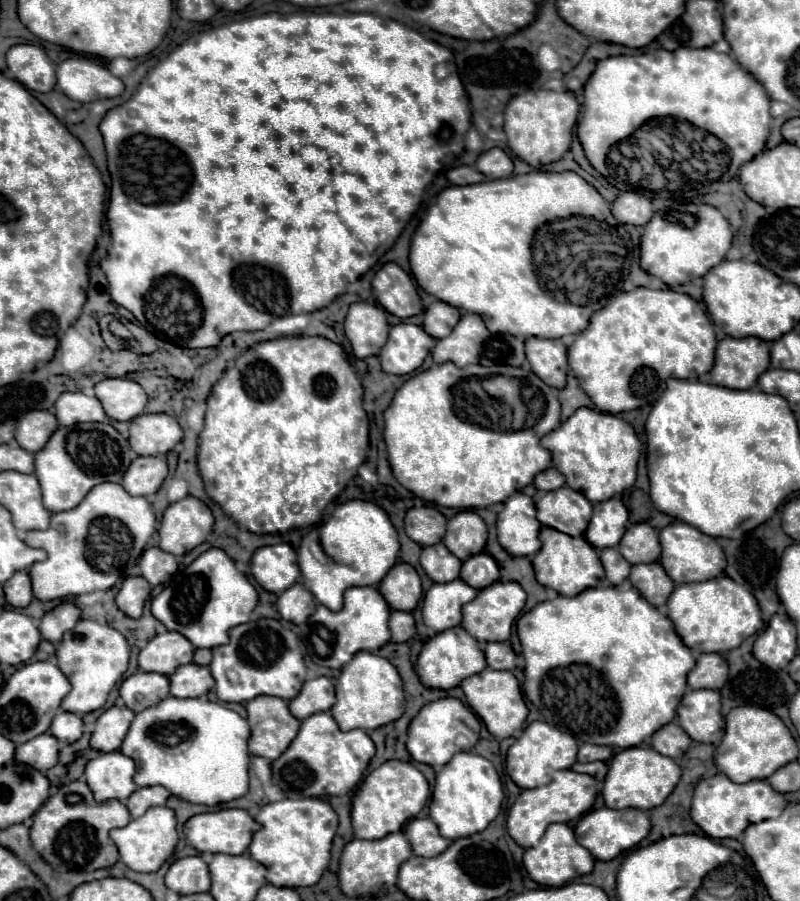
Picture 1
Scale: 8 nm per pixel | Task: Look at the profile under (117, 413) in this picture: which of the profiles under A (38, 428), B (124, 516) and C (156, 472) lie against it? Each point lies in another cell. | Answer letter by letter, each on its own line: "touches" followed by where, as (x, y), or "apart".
A: apart
B: apart
C: apart

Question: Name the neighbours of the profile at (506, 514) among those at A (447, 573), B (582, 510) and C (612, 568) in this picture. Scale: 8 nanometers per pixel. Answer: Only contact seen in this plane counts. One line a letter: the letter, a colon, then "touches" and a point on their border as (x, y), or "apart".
A: apart
B: touches (536, 513)
C: apart

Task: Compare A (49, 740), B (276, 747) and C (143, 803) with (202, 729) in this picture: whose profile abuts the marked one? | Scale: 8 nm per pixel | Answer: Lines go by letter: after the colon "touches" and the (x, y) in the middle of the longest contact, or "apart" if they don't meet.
A: apart
B: touches (248, 738)
C: touches (157, 784)

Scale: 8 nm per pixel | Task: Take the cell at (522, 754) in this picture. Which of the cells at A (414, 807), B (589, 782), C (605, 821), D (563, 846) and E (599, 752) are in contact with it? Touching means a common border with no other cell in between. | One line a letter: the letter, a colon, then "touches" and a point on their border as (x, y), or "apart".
A: apart
B: touches (549, 781)
C: apart
D: apart
E: touches (577, 753)

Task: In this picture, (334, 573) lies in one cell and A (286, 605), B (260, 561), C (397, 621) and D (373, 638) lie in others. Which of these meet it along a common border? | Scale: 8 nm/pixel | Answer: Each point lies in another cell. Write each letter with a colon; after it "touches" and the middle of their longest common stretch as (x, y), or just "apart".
A: touches (309, 591)
B: touches (298, 565)
C: apart
D: touches (342, 596)

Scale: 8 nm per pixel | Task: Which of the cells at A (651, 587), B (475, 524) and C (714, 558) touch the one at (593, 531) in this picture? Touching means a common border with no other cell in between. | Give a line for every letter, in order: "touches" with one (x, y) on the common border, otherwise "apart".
A: apart
B: apart
C: apart

